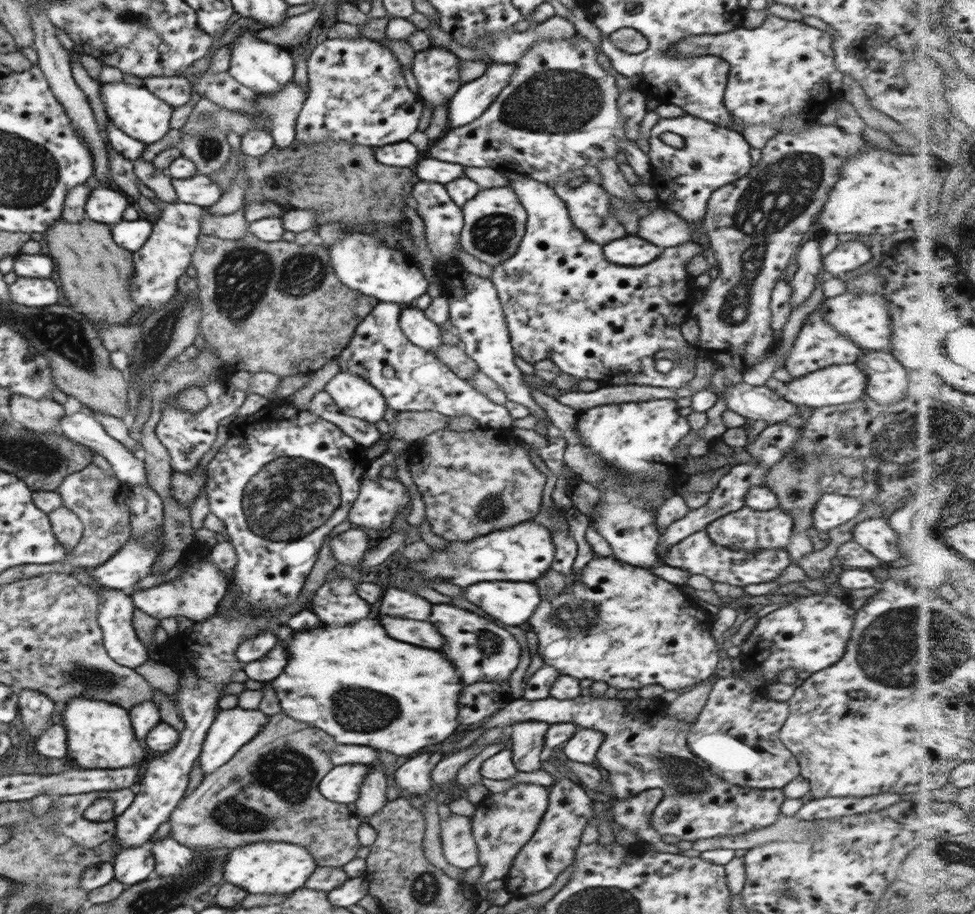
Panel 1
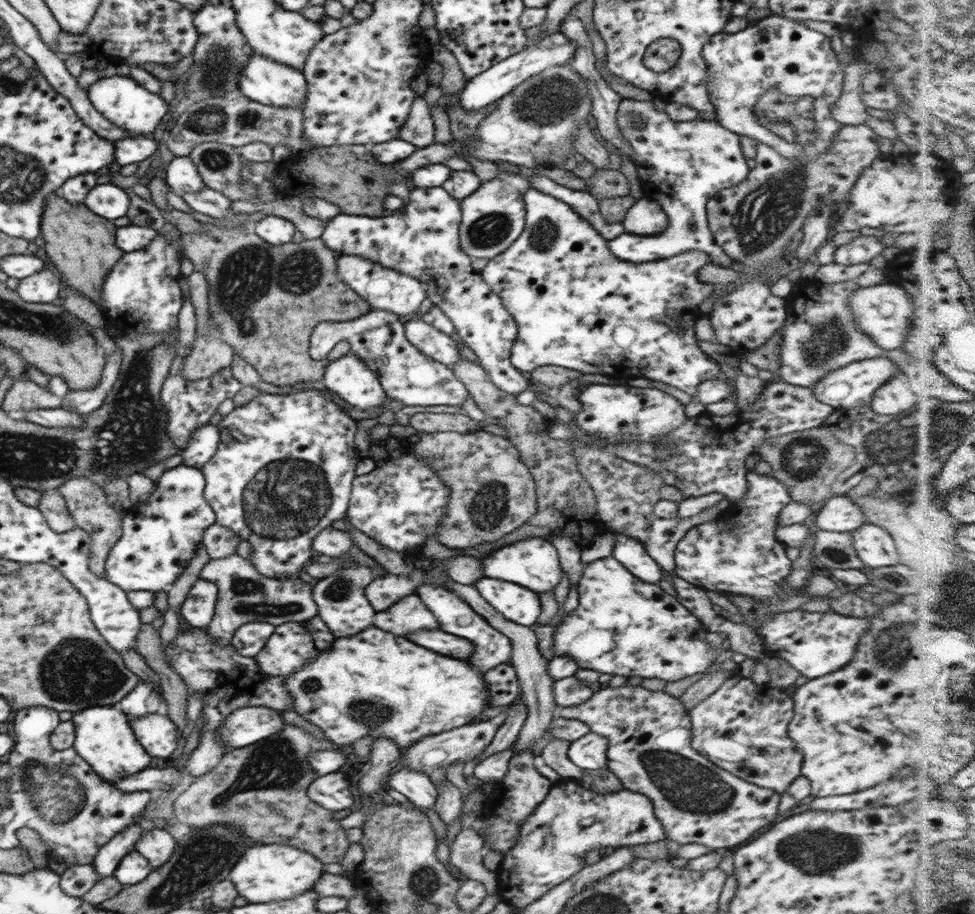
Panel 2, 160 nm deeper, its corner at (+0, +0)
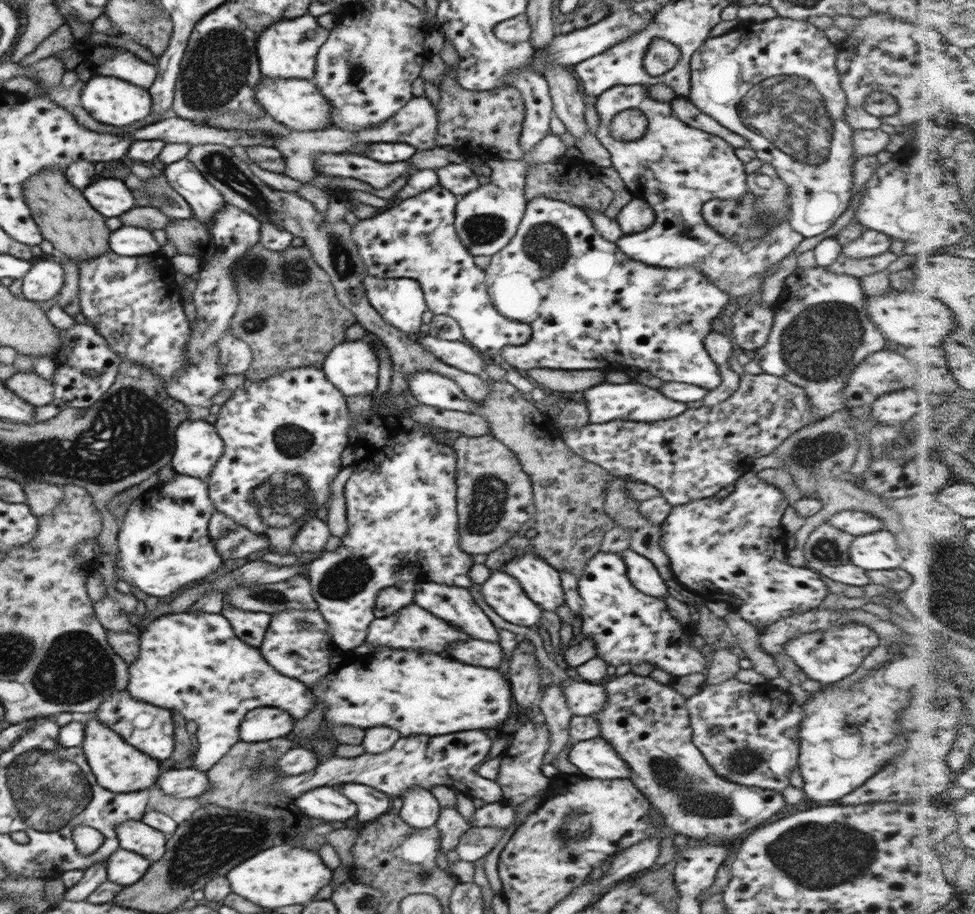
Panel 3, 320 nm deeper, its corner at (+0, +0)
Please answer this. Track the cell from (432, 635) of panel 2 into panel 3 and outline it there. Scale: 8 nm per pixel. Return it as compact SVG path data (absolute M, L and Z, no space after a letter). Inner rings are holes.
M471 638L470 642L459 640L454 642L454 648L447 648L447 652L448 650L454 660L493 669L499 667L505 655L501 646L495 642L484 642L482 638Z

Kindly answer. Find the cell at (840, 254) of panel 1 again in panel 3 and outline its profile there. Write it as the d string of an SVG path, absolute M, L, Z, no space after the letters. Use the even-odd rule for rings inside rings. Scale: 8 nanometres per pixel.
M868 229L860 237L850 244L842 247L841 254L848 258L870 258L884 254L893 248L899 248L886 234L882 234L872 229Z

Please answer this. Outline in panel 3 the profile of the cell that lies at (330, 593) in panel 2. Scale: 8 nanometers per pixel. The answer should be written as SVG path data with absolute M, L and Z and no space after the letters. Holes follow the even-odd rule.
M389 389L383 405L375 403L370 393L345 397L351 430L356 429L361 438L351 464L354 472L348 477L344 489L346 534L337 550L320 552L305 570L317 609L330 625L333 641L342 651L352 651L364 642L369 624L375 619L373 610L378 593L397 582L472 586L468 570L474 561L461 549L459 541L455 450L448 444L439 443L428 431L428 425L409 415L407 409L411 405L407 403L403 411L394 409L390 394Z

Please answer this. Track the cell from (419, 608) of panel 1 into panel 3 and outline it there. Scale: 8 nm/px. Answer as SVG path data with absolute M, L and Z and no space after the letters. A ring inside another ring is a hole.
M410 603L406 608L398 610L390 616L375 618L368 627L366 642L372 646L386 646L388 648L402 648L402 650L422 650L434 654L446 654L448 646L459 640L470 640L468 634L452 628L448 622L438 620L436 616L424 610L421 606Z

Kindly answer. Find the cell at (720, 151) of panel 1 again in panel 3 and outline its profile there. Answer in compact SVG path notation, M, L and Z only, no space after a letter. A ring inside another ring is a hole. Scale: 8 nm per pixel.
M618 85L608 88L597 96L595 107L599 116L598 128L595 136L602 146L610 152L612 166L618 171L625 187L631 192L633 198L644 199L653 209L655 221L644 232L626 235L615 243L622 254L626 254L631 260L638 260L643 264L666 268L680 269L694 267L700 269L710 284L724 291L726 295L737 298L739 301L758 298L763 287L762 275L770 270L776 263L780 263L788 254L800 245L804 238L790 227L789 222L770 226L766 236L762 240L746 240L744 244L736 244L716 229L710 228L700 208L704 202L718 198L720 200L738 200L749 194L747 174L744 171L745 163L735 153L735 148L730 146L723 138L714 136L703 130L692 128L682 122L674 113L671 101L658 101L648 95L648 85ZM638 108L648 118L647 130L642 137L633 141L620 141L610 135L609 125L614 116L622 110Z

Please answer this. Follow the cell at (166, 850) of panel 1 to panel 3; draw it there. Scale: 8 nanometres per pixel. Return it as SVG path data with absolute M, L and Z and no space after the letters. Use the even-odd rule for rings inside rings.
M124 821L115 826L119 849L137 853L151 862L166 854L168 836L140 821Z

